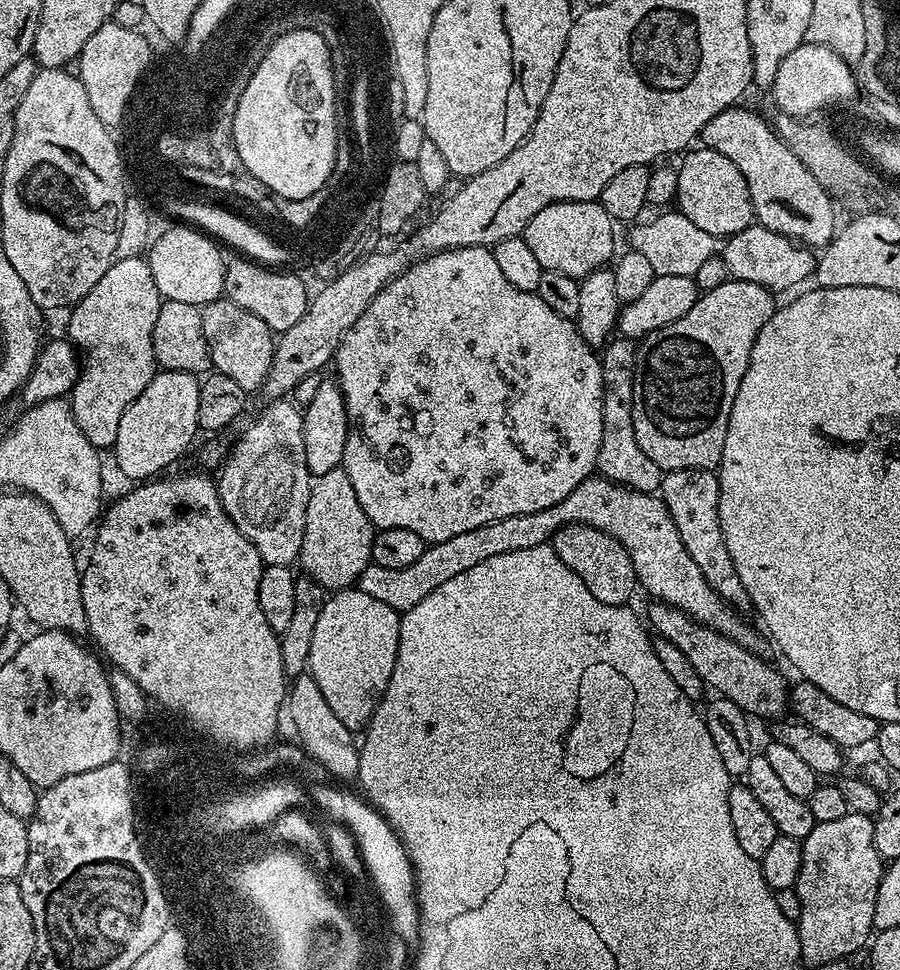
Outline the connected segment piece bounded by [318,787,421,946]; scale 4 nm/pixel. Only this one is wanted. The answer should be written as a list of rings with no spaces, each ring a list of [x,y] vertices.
[[[321,787],[318,792],[320,808],[329,812],[340,824],[348,827],[356,848],[360,851],[362,868],[372,868],[370,876],[376,876],[376,884],[384,888],[384,900],[388,900],[388,908],[396,912],[396,924],[400,924],[400,932],[404,932],[404,940],[409,946],[420,939],[420,910],[416,902],[416,878],[412,875],[412,863],[408,861],[406,850],[391,826],[388,819],[376,811],[367,799],[359,795],[351,796],[340,788]]]

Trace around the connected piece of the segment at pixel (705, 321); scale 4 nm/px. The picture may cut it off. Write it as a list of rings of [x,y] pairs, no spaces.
[[[729,278],[726,282],[722,282],[722,286],[707,289],[694,302],[694,306],[690,306],[690,310],[686,310],[686,314],[682,314],[682,318],[678,318],[678,322],[670,322],[670,326],[662,326],[662,330],[654,330],[639,341],[636,349],[636,369],[634,370],[634,438],[638,438],[638,446],[642,446],[642,454],[646,454],[646,458],[650,458],[650,462],[654,462],[654,466],[658,466],[661,473],[690,470],[691,468],[707,472],[719,469],[722,462],[722,446],[726,446],[726,426],[730,422],[730,410],[734,406],[738,386],[742,386],[742,378],[746,374],[746,366],[750,362],[750,350],[754,350],[758,330],[762,330],[762,326],[766,326],[766,322],[770,322],[772,313],[778,307],[777,301],[772,300],[775,300],[773,293],[768,289],[758,286],[754,282],[742,282]]]

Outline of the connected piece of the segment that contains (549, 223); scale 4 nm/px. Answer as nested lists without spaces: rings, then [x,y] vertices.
[[[599,200],[554,202],[546,206],[546,210],[538,210],[538,214],[530,218],[522,235],[526,246],[530,246],[534,258],[538,258],[545,272],[566,274],[581,281],[594,270],[605,267],[613,259],[617,248],[612,227],[613,218],[606,214]]]

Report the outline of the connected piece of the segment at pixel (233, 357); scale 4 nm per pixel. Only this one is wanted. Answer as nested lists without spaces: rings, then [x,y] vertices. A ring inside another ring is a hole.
[[[221,298],[203,305],[199,313],[202,318],[202,330],[208,349],[211,367],[226,374],[233,382],[238,382],[246,394],[263,389],[264,380],[272,365],[272,354],[276,351],[276,340],[268,323],[250,310],[242,310],[227,298]]]

